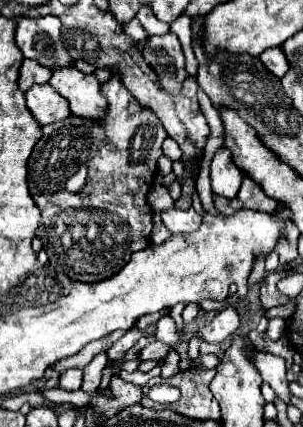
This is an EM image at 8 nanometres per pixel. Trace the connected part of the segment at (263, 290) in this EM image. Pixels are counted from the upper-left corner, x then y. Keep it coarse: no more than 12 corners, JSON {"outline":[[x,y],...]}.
{"outline":[[280,271],[268,273],[260,283],[260,301],[264,309],[284,305],[284,295],[276,283]]}

